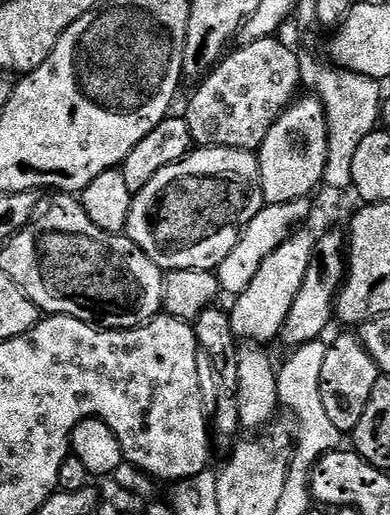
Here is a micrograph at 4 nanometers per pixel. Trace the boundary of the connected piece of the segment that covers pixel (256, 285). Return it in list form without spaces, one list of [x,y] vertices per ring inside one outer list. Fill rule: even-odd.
[[[304,230],[293,231],[288,240],[282,242],[282,246],[278,246],[278,250],[274,250],[274,254],[270,254],[270,258],[266,258],[266,262],[262,262],[262,266],[258,266],[258,274],[254,274],[250,286],[246,286],[246,290],[241,296],[235,297],[233,304],[236,305],[230,308],[230,315],[234,334],[241,341],[251,342],[256,346],[268,346],[271,345],[271,340],[275,341],[279,337],[282,326],[286,322],[286,314],[290,314],[290,306],[294,306],[294,298],[298,294],[298,290],[302,290],[306,270],[310,266],[312,255],[316,249],[317,237],[300,231]]]

